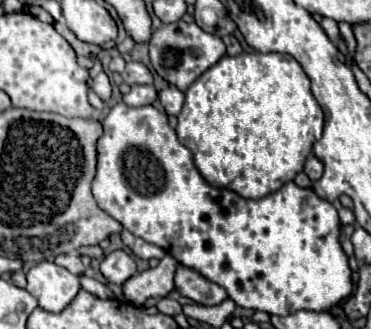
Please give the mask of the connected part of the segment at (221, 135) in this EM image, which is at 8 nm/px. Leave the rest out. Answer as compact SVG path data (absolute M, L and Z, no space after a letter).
M243 52L243 54L237 54L237 56L223 56L215 66L211 66L205 74L201 74L191 86L189 90L185 92L185 104L183 104L183 110L179 112L179 124L177 124L177 136L179 136L179 142L183 146L187 146L191 152L193 152L193 160L195 160L195 166L197 170L201 172L201 176L211 182L213 186L217 188L227 188L235 194L239 194L241 198L263 198L275 190L279 190L285 182L291 182L301 170L303 170L303 164L305 164L305 158L309 156L313 144L319 140L321 132L323 132L323 108L319 106L319 102L315 100L313 92L311 92L311 82L307 78L307 74L303 72L303 68L297 64L295 58L287 56L287 54L261 54L261 52Z

